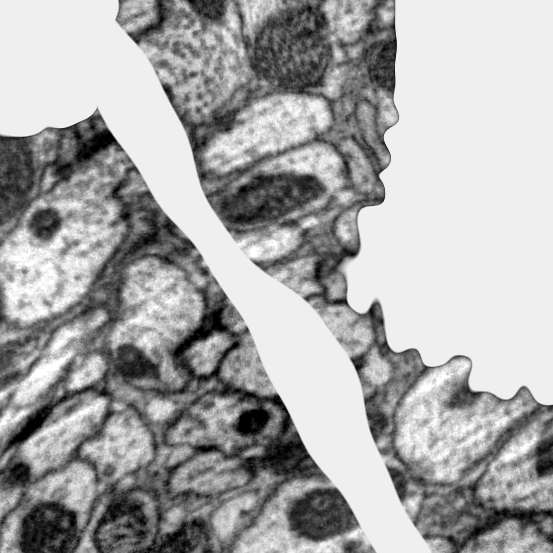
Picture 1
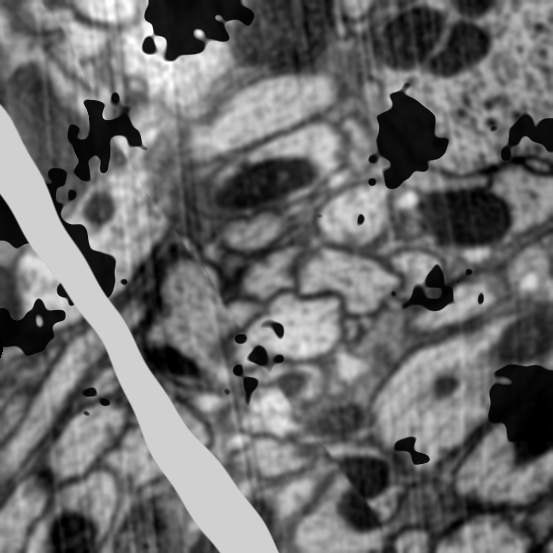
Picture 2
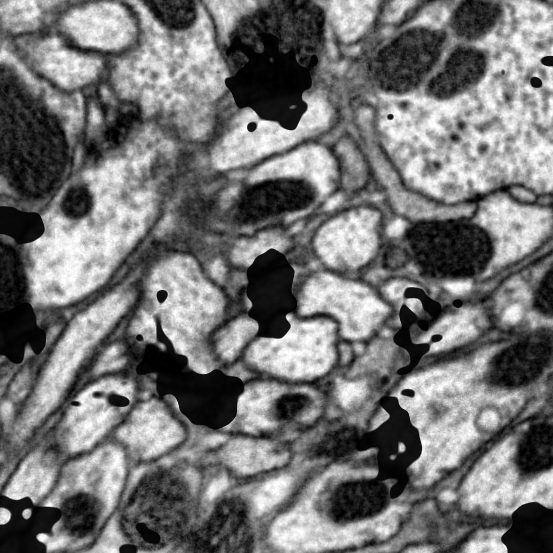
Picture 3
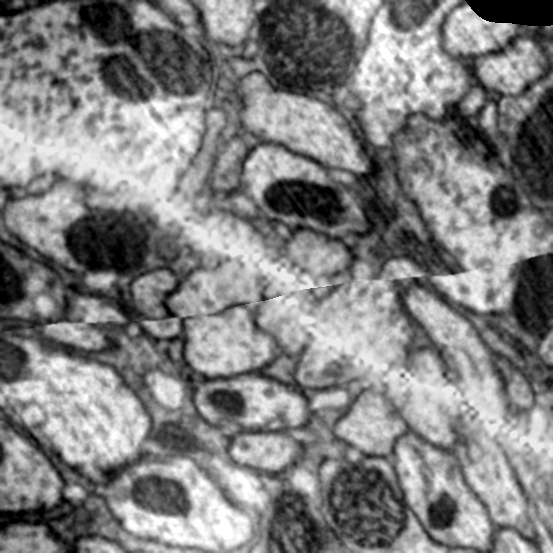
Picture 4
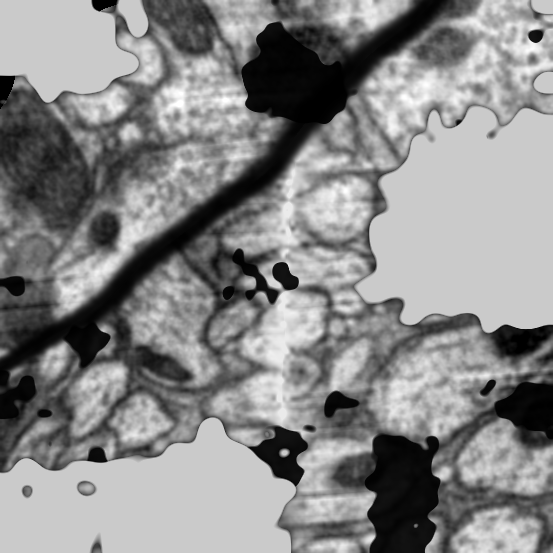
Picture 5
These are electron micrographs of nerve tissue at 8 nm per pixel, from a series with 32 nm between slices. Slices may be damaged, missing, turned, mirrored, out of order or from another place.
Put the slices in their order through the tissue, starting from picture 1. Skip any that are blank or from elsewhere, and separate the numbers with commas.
1, 2, 3, 4, 5

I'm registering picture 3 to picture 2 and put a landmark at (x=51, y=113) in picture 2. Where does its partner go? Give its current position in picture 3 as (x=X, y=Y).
(x=20, y=115)

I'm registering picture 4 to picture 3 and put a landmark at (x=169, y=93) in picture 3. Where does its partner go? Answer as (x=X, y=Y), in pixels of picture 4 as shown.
(x=413, y=96)

